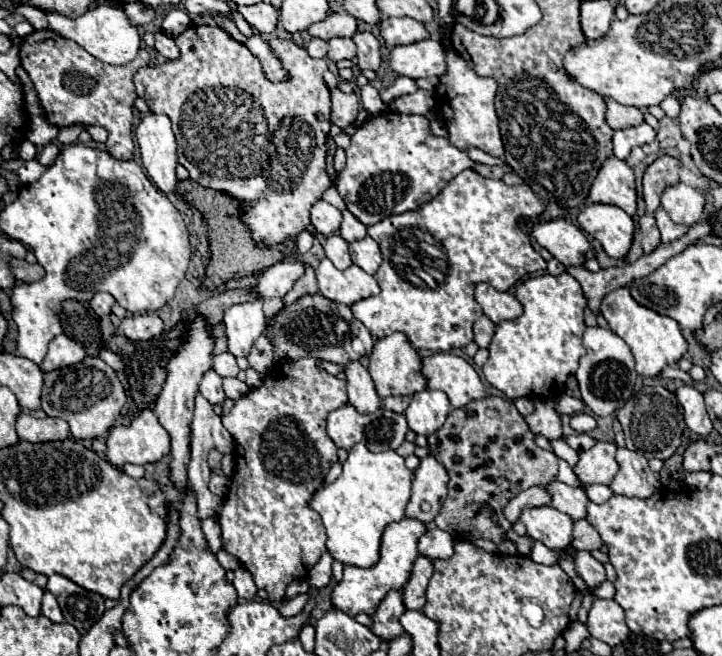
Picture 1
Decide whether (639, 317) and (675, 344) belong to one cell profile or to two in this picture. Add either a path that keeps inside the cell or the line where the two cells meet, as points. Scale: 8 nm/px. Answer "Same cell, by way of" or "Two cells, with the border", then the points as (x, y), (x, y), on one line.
Same cell, by way of (656, 330)

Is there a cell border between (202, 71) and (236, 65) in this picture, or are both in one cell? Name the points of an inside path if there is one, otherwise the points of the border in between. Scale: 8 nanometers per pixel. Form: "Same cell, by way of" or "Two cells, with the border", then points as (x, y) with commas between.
Same cell, by way of (232, 74)

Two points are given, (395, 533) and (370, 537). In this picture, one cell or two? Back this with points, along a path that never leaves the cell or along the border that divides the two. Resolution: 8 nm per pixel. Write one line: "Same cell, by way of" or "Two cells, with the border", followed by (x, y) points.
Two cells, with the border (344, 565), (357, 566), (358, 568), (371, 568), (374, 566), (379, 560), (382, 534), (386, 526), (389, 526), (392, 522), (399, 522), (405, 517)

